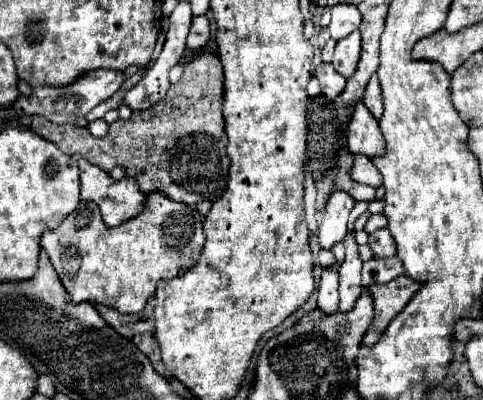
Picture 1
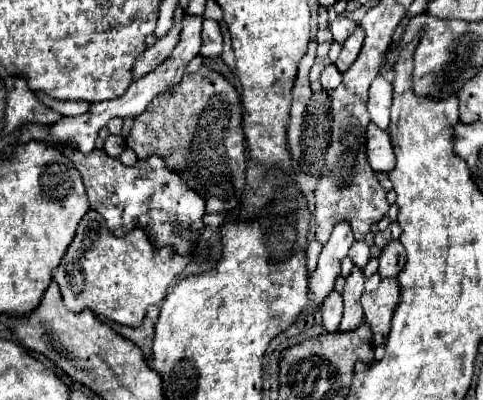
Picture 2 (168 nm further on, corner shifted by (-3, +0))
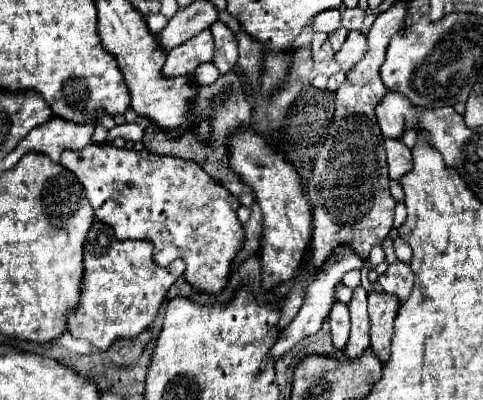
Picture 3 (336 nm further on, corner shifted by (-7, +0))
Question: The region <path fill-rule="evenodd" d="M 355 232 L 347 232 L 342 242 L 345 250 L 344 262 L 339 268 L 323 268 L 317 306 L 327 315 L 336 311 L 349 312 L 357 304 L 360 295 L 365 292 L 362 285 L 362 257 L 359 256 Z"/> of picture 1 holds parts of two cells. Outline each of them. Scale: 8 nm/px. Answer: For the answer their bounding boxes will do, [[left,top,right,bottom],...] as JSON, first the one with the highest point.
[[338,232,365,312],[317,268,340,315]]

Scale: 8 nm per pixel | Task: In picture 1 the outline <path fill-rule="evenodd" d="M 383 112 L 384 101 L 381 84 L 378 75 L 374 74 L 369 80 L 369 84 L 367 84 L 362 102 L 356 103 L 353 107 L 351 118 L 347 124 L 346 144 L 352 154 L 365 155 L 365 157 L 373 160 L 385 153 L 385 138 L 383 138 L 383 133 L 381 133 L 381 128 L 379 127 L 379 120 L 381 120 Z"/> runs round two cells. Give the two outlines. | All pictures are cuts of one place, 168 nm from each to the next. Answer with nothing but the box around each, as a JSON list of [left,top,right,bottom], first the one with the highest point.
[[362,74,384,122],[346,102,386,160]]

